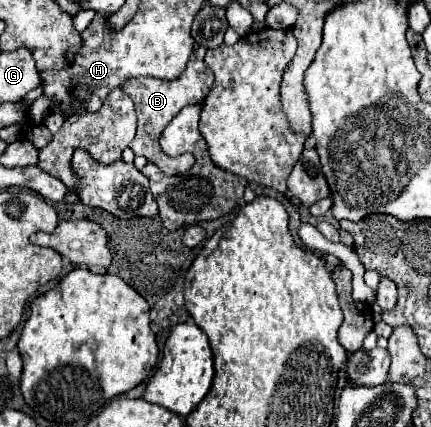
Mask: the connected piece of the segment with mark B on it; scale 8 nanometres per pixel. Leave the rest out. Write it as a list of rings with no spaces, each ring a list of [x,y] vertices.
[[[192,57],[186,65],[186,69],[182,71],[180,77],[172,79],[172,81],[160,81],[154,77],[136,77],[136,79],[128,79],[122,89],[132,97],[132,101],[136,103],[136,115],[138,115],[138,127],[136,127],[136,137],[130,143],[130,149],[134,151],[134,155],[142,155],[148,161],[154,161],[162,173],[166,175],[180,175],[186,173],[192,165],[194,165],[194,157],[192,155],[184,155],[178,159],[172,159],[168,155],[162,153],[160,145],[158,145],[158,137],[160,131],[164,131],[164,127],[176,117],[176,113],[180,109],[184,109],[186,105],[198,105],[200,101],[204,101],[204,97],[208,95],[210,87],[212,87],[212,71],[206,67],[206,63],[202,59]]]

